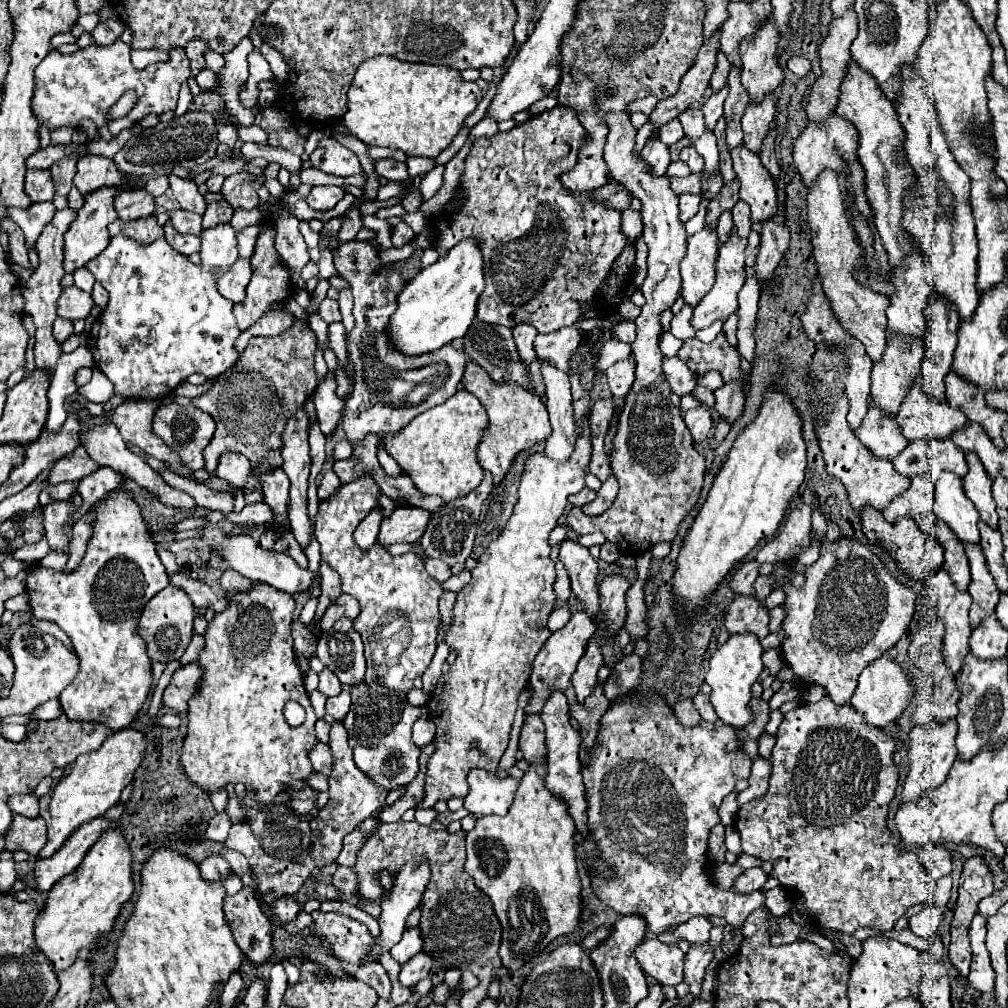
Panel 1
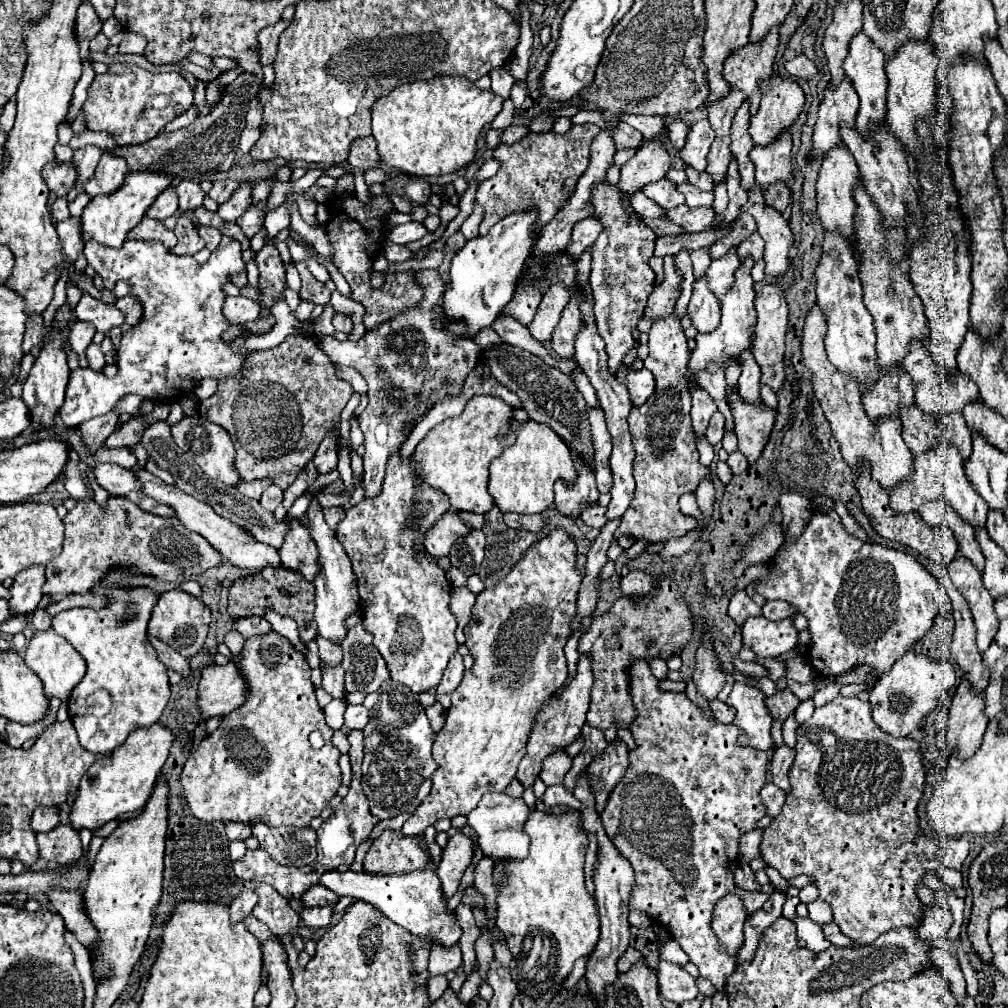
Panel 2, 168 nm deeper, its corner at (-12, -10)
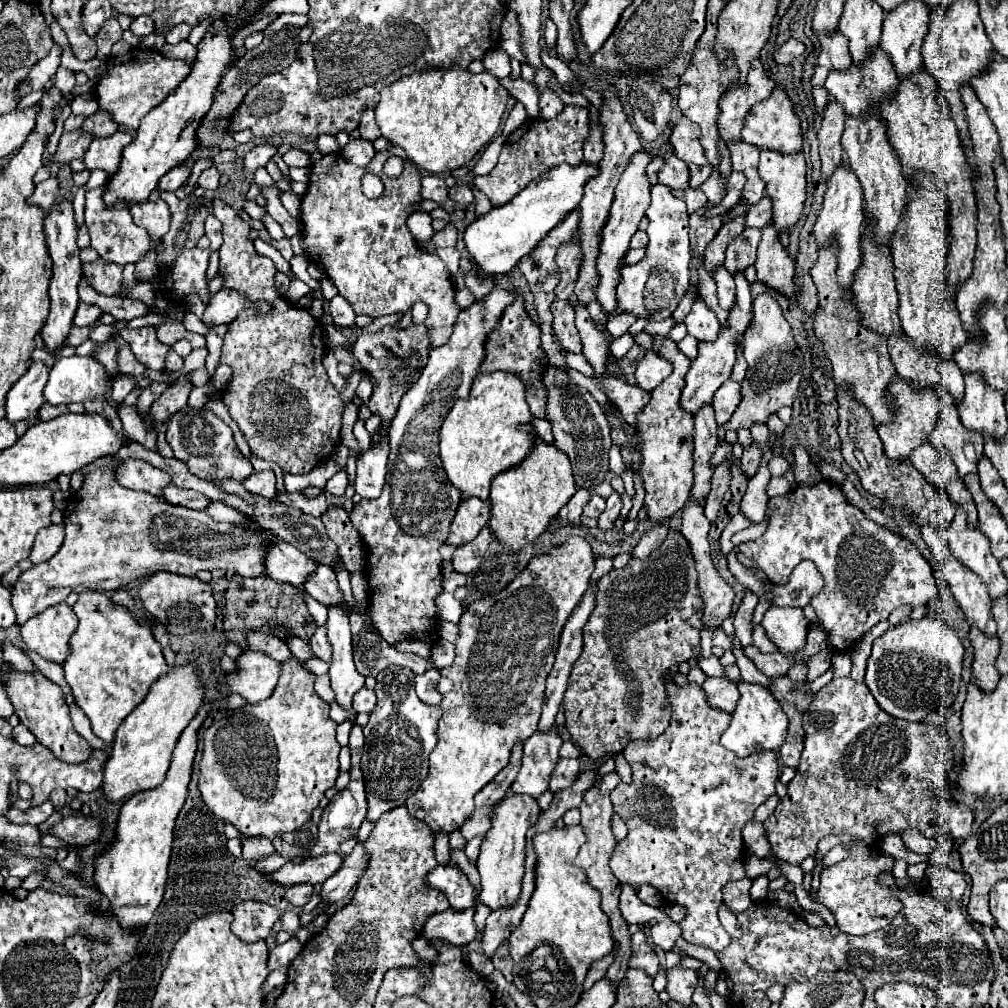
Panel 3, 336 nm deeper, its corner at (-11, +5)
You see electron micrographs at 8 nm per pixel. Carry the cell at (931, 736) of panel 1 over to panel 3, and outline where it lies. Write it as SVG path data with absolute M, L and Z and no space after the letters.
M971 629L969 637L975 651L971 681L977 683L985 693L991 693L999 681L999 671L995 669L995 659L999 655L999 637L987 637L985 633L979 633L979 629Z

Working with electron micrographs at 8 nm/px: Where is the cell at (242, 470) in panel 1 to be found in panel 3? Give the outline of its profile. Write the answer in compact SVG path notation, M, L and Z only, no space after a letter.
M261 471L261 473L253 473L251 477L247 477L243 481L243 487L253 493L253 495L261 495L261 497L275 497L277 495L277 479L273 471Z

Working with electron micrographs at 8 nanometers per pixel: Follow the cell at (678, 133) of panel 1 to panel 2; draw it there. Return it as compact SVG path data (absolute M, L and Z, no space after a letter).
M670 120L668 130L670 130L670 144L680 150L684 146L686 136L688 136L688 126L682 120Z

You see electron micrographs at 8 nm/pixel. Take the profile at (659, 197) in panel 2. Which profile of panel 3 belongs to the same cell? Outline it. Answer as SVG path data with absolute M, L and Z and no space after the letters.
M665 185L651 187L651 205L647 209L647 219L651 221L647 227L649 243L645 245L645 257L635 265L621 267L621 283L617 287L619 313L633 315L637 319L647 321L665 321L671 317L679 301L683 299L689 287L689 213L687 205L671 195L671 189Z

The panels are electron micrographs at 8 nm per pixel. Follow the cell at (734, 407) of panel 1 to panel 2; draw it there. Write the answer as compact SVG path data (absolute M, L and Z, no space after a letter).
M740 450L730 452L730 454L728 454L726 464L732 468L732 472L734 472L734 474L738 474L738 472L742 472L742 470L746 470L746 468L748 468L748 460L746 460L746 456L744 456Z

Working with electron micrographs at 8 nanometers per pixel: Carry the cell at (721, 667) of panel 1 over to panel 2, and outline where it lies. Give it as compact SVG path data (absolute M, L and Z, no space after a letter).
M748 676L752 682L734 682L730 696L726 702L736 710L734 724L744 732L740 742L748 744L756 750L770 750L772 738L772 718L764 704L766 696L760 688L756 688L756 676Z

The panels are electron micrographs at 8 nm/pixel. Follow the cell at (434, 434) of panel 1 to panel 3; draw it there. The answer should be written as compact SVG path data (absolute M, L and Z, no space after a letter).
M507 371L481 373L473 381L469 399L455 401L453 409L449 411L447 419L441 425L441 431L439 431L441 445L439 447L441 447L441 459L443 459L443 467L447 471L447 477L463 493L463 499L479 497L479 499L487 501L491 481L499 473L505 473L507 469L519 465L531 453L531 447L535 445L535 431L519 431L519 425L533 427L533 415L525 401L525 385L515 373L507 373Z

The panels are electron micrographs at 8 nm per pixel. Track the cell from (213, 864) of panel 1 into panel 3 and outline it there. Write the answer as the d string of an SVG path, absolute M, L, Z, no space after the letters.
M245 901L239 903L233 909L233 933L243 941L267 941L273 933L273 925L279 919L281 911L267 903L257 903L257 901Z

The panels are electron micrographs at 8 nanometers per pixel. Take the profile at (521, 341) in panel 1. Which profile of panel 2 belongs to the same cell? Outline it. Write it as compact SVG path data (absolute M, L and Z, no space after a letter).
M552 284L548 294L542 296L540 308L536 310L536 316L532 320L532 324L528 326L532 338L536 338L540 344L546 344L552 336L554 326L560 320L560 314L564 310L564 306L568 304L570 294L566 290L564 284Z

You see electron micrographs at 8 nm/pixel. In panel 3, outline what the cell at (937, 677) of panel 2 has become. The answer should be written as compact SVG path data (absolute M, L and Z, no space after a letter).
M929 615L919 621L909 619L873 641L865 683L879 707L889 715L907 721L923 721L929 711L941 709L947 703L947 697L951 697L951 703L957 697L963 655L965 647L961 639L943 619L933 619Z

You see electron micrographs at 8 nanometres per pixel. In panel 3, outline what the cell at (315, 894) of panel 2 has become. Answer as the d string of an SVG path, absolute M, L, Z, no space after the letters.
M307 883L305 885L293 885L287 889L285 899L295 907L303 907L309 901L311 893L313 893L313 885L307 885Z

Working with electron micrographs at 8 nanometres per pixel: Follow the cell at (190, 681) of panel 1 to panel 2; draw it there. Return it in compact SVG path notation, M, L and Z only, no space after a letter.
M228 662L226 666L214 664L202 670L196 704L202 718L208 720L236 710L246 700L246 692L246 684L234 662Z

